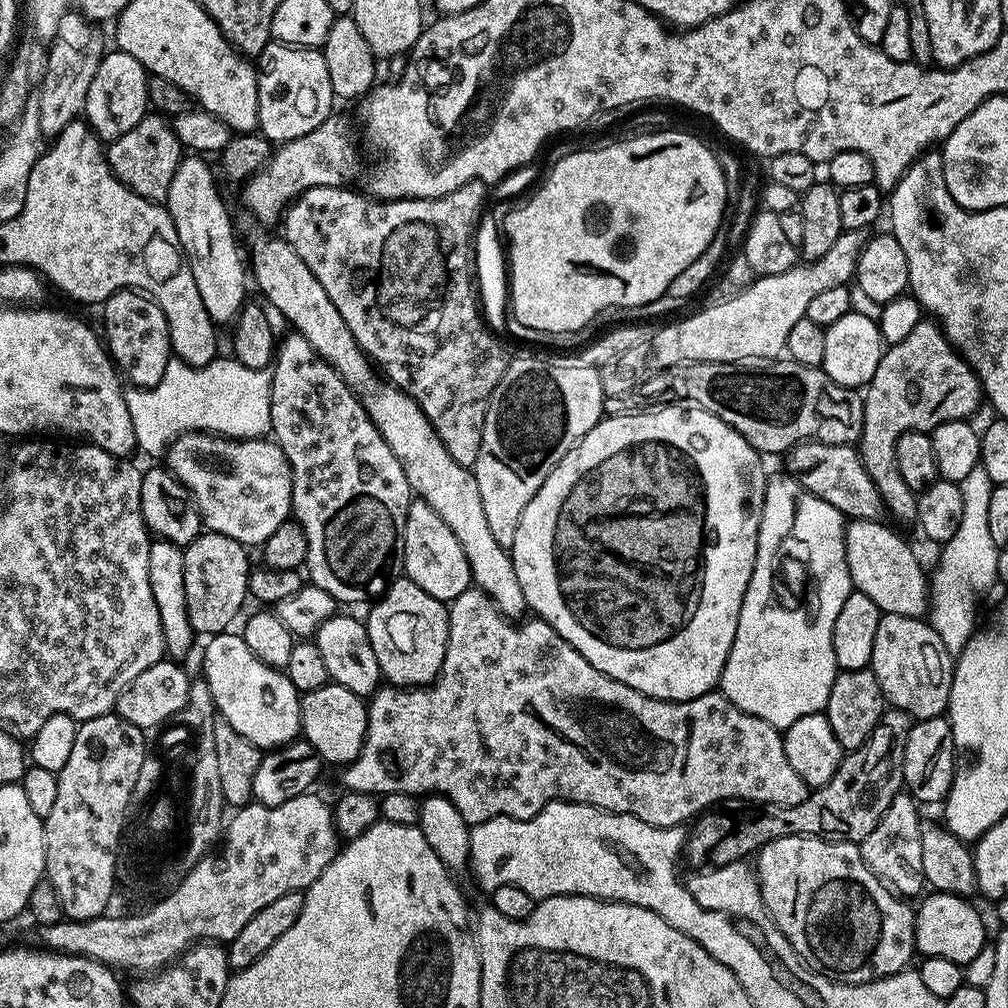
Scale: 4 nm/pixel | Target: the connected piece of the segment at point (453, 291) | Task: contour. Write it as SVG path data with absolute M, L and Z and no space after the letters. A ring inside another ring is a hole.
M471 180L457 192L441 196L438 200L379 201L369 198L367 195L359 196L358 193L351 192L352 190L348 186L342 188L318 186L306 190L297 200L292 201L282 217L283 239L287 240L290 246L294 246L294 250L298 250L298 258L302 258L302 262L306 262L306 266L310 266L310 270L314 270L314 278L318 278L318 282L322 282L322 290L326 290L330 302L334 302L334 306L338 306L338 314L342 314L342 322L346 322L350 334L355 338L357 346L363 350L364 355L383 373L389 384L403 392L424 413L425 420L431 424L438 439L444 443L444 449L448 451L452 461L461 464L463 468L472 470L478 458L479 447L482 446L483 422L486 418L488 400L494 394L495 387L498 386L499 380L508 368L510 359L509 353L504 353L503 346L495 340L497 337L485 323L481 305L478 303L477 289L474 287L474 272L470 267L478 217L485 211L483 208L486 185L480 180ZM408 240L418 240L418 242L414 242L418 246L414 246L414 250L408 250ZM408 252L414 252L414 266L420 260L424 270L418 270L418 268L408 270Z

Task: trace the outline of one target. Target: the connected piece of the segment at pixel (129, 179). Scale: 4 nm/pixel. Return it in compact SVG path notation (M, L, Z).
M149 114L142 118L142 122L138 122L138 126L134 126L134 130L126 130L126 134L122 134L122 138L111 141L107 145L106 155L112 173L130 191L146 198L151 204L163 205L170 194L170 181L173 180L182 159L182 147L179 138L175 136L175 130L172 129L171 123L163 115Z

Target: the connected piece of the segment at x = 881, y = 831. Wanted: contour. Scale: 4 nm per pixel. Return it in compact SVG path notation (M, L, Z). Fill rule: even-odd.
M901 790L892 799L890 806L886 806L886 814L882 814L878 826L874 826L868 837L859 843L866 866L870 866L876 877L901 898L919 897L926 888L922 874L922 815L919 810L917 800L908 795L907 791Z

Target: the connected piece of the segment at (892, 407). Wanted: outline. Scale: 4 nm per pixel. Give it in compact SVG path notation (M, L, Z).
M921 318L902 342L885 347L878 370L874 370L874 378L870 378L862 395L864 417L858 441L862 466L866 466L866 474L870 474L874 486L878 486L887 515L911 525L918 514L917 493L899 473L896 440L907 431L931 433L932 429L942 426L942 422L972 418L980 400L982 404L980 380L935 319Z

